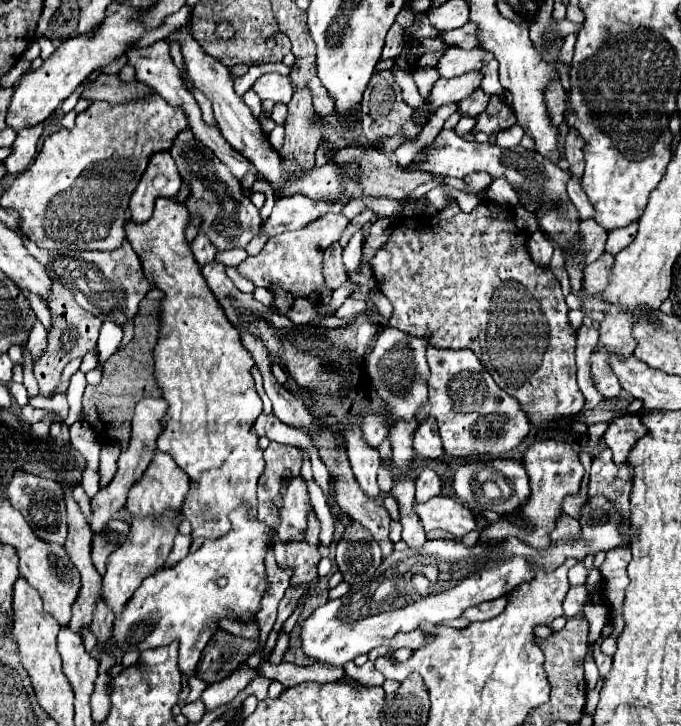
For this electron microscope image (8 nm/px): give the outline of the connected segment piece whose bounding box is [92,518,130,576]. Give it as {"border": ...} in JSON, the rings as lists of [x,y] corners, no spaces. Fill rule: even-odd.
{"border":[[[112,518],[102,532],[96,532],[92,536],[92,564],[96,566],[100,576],[104,576],[106,572],[106,558],[126,540],[128,532],[128,522]]]}

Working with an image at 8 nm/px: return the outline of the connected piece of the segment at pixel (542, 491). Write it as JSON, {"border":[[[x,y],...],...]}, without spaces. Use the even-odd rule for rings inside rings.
{"border":[[[536,440],[526,456],[524,456],[524,468],[528,470],[528,476],[530,476],[530,488],[532,488],[532,494],[528,498],[528,502],[522,506],[520,510],[520,516],[528,522],[534,524],[534,530],[532,532],[520,532],[520,528],[508,520],[500,520],[500,522],[492,522],[482,534],[490,540],[502,540],[504,536],[508,534],[516,534],[518,538],[524,538],[526,542],[530,542],[532,548],[538,548],[538,550],[546,550],[550,542],[550,530],[554,530],[554,522],[556,518],[560,516],[560,508],[562,508],[562,500],[566,494],[576,494],[578,488],[580,488],[580,482],[582,482],[582,476],[584,476],[584,466],[580,464],[578,460],[578,454],[574,452],[574,448],[568,444],[568,442],[562,442],[562,440]]]}

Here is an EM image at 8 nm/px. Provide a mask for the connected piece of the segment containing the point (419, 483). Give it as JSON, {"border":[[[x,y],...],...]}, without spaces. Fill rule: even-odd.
{"border":[[[424,468],[416,480],[416,502],[428,502],[430,498],[438,496],[440,490],[442,490],[442,484],[436,472],[430,468]]]}

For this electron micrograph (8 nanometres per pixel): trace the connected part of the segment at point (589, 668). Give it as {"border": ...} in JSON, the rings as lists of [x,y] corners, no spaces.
{"border":[[[588,653],[585,656],[583,667],[587,689],[593,690],[599,680],[599,671],[594,659]]]}

